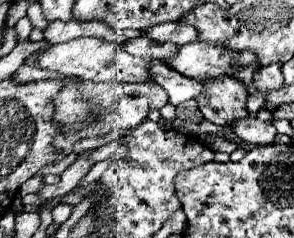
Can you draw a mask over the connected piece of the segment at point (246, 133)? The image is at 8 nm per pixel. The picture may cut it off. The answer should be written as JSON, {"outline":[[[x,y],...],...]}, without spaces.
{"outline":[[[246,116],[240,120],[232,122],[234,132],[238,134],[238,138],[246,144],[254,144],[254,146],[266,146],[272,144],[274,136],[276,136],[276,128],[272,122],[262,122],[256,116]]]}

